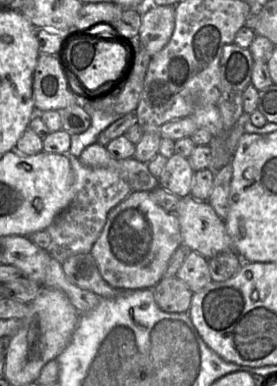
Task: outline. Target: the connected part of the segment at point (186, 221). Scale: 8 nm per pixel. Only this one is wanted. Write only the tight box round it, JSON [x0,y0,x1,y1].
[176,195,234,259]

